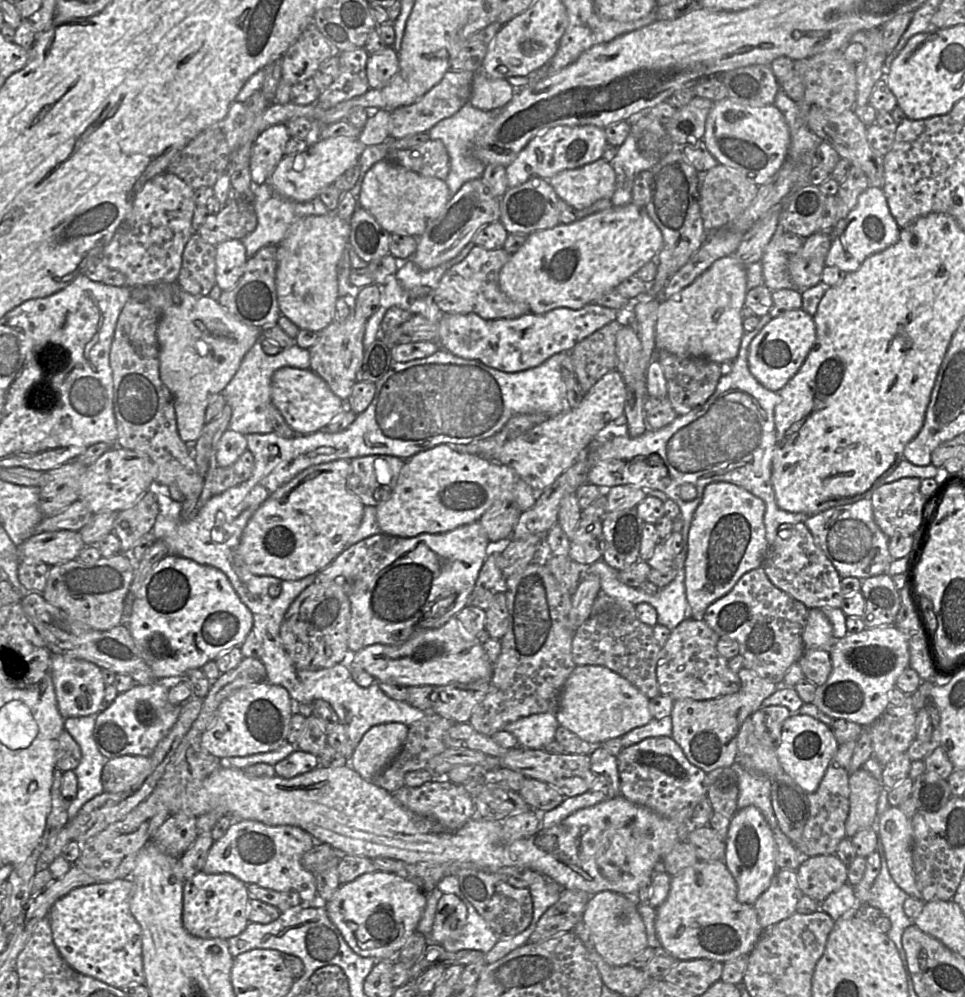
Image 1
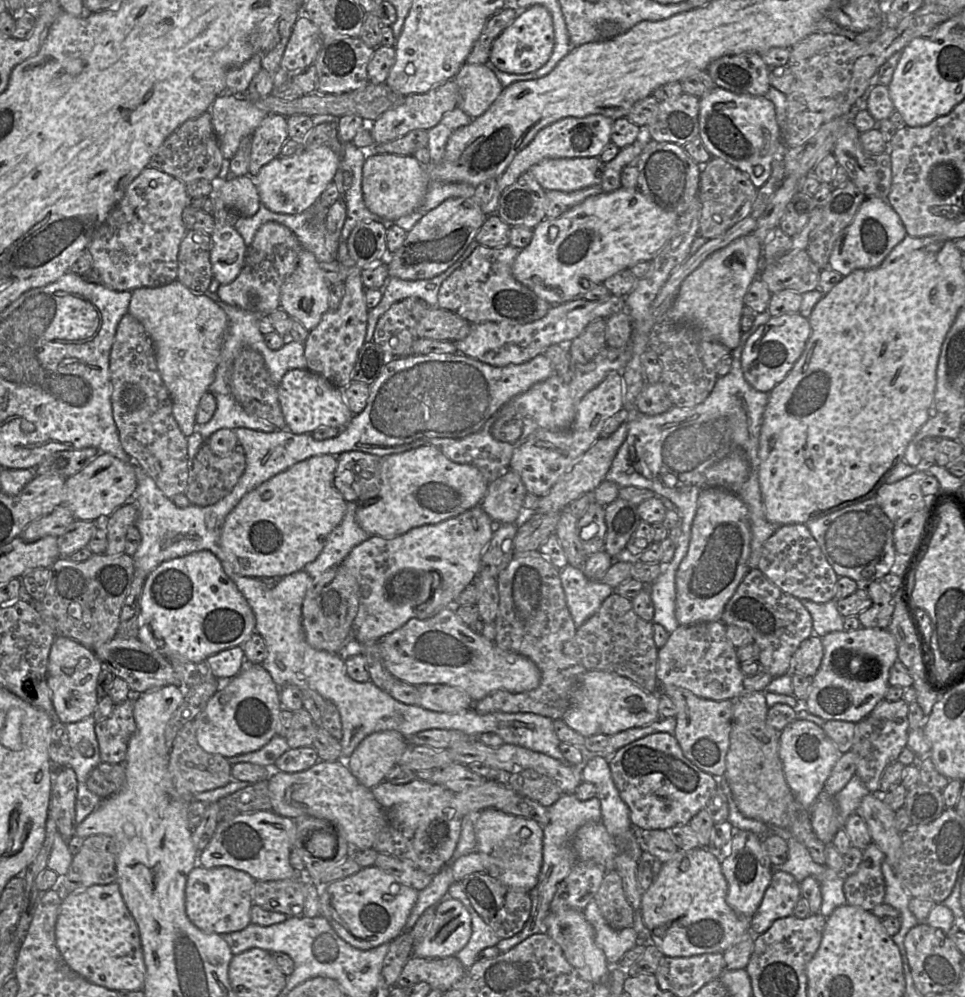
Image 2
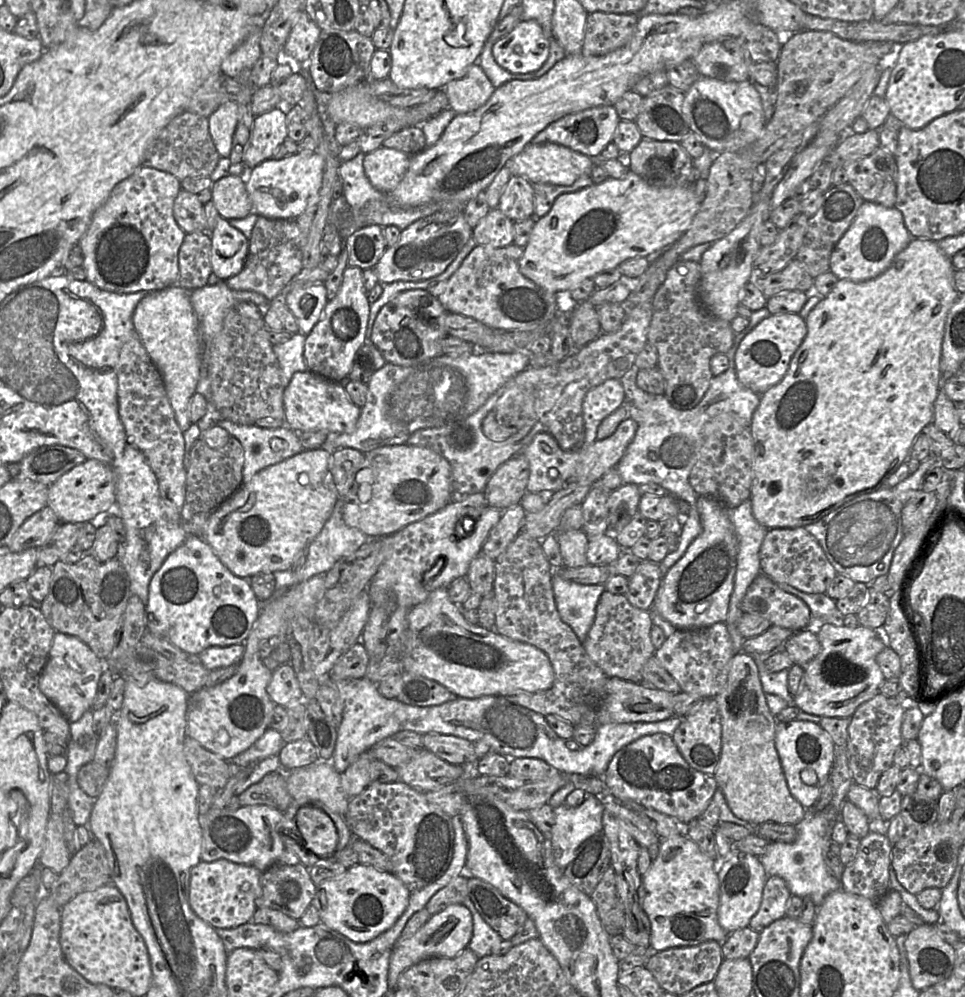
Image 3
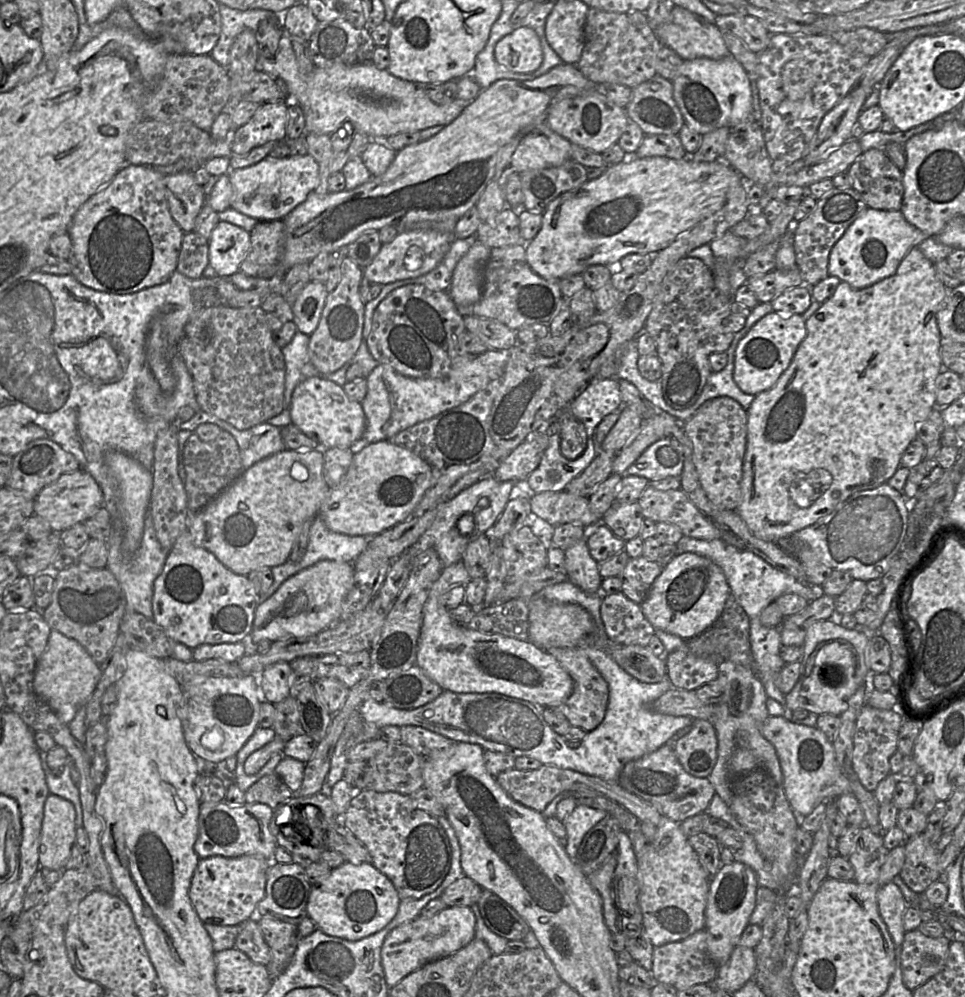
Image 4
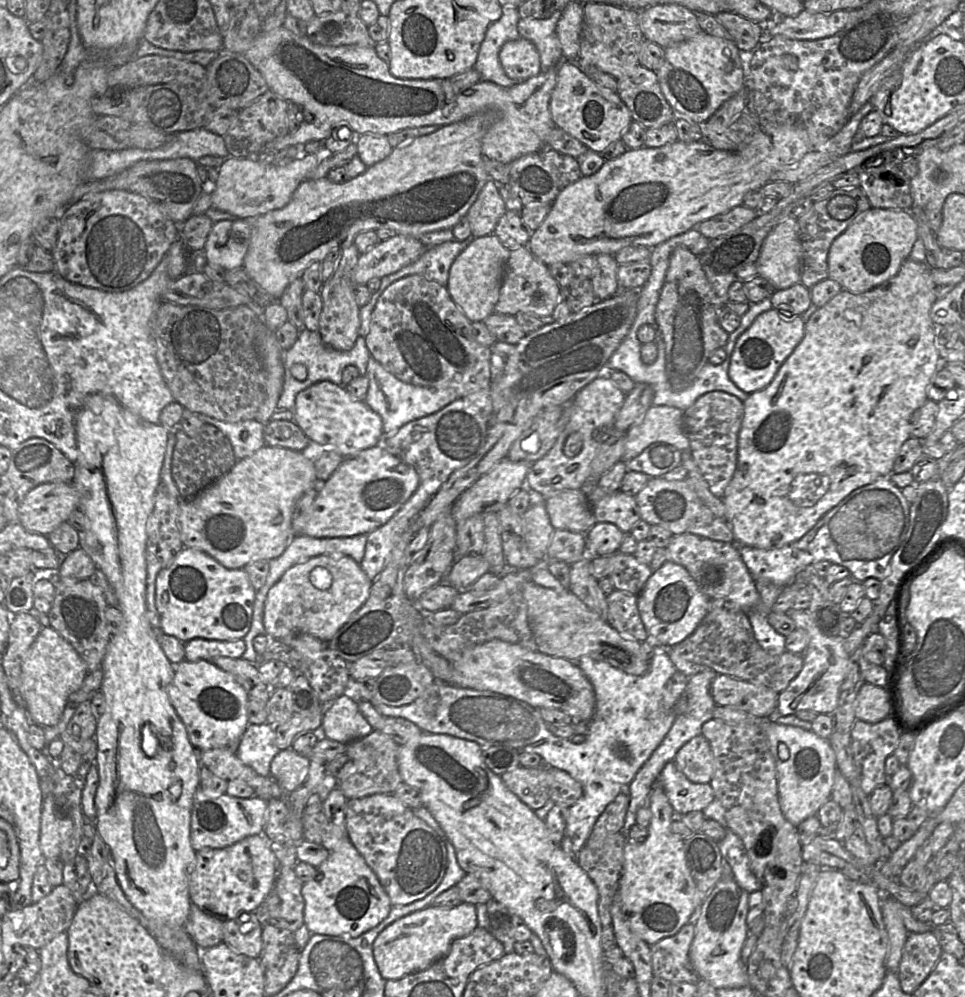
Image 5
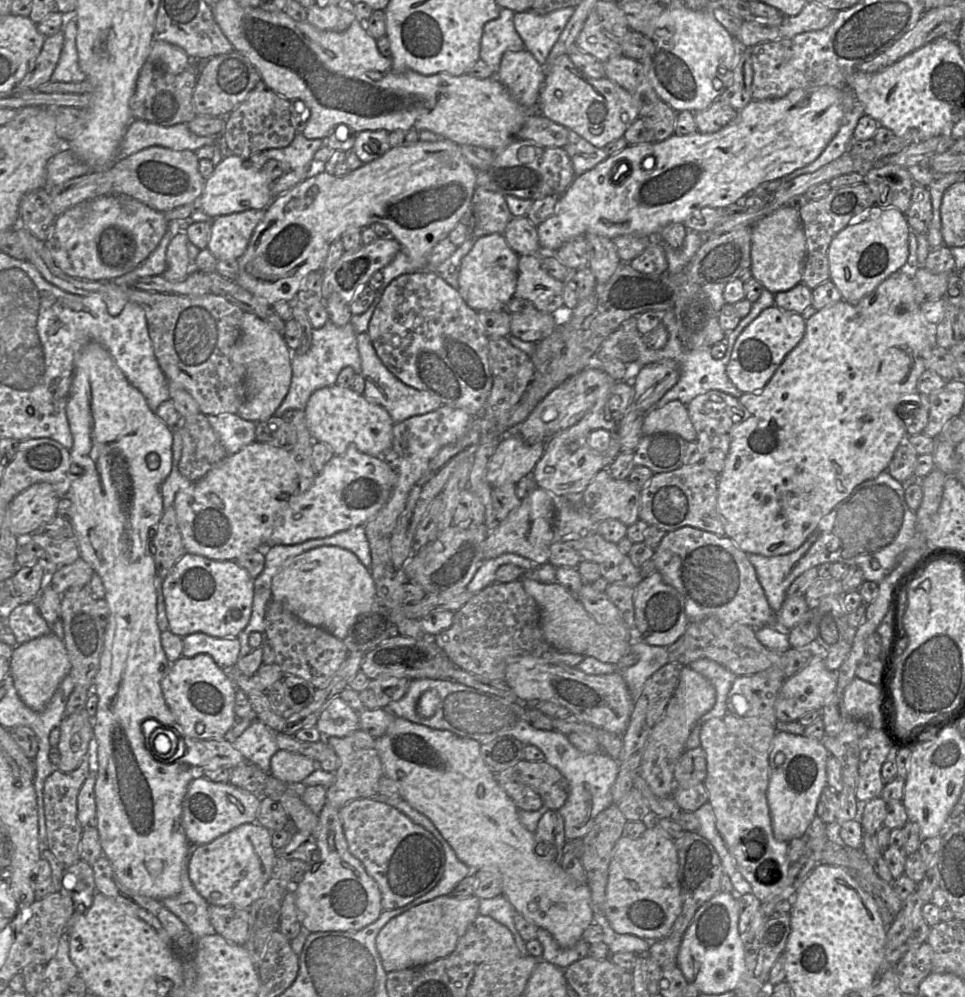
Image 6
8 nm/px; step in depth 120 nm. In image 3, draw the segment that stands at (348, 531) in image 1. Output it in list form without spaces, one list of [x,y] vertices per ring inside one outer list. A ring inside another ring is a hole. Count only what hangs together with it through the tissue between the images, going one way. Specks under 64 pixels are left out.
[[[307,449],[257,472],[223,504],[212,511],[203,528],[202,538],[209,544],[219,560],[236,576],[250,579],[257,573],[289,570],[293,562],[306,552],[308,545],[320,533],[331,516],[339,496],[334,489],[331,470],[328,469],[332,453]]]

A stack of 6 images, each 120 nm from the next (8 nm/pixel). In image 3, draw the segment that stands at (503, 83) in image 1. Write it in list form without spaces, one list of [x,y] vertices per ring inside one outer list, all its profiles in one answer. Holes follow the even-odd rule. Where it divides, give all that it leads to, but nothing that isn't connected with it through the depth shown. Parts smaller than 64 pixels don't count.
[[[478,62],[472,64],[462,78],[444,87],[448,107],[456,114],[468,114],[483,106],[495,91]]]

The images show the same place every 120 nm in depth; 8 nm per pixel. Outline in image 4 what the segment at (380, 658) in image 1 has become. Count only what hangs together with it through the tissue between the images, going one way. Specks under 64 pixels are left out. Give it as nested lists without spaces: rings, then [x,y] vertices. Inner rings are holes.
[[[459,561],[444,568],[440,577],[433,583],[423,605],[415,664],[443,690],[456,693],[499,693],[546,708],[556,707],[565,702],[572,694],[574,683],[554,656],[531,641],[468,629],[451,617],[449,609],[441,603],[441,596],[453,586],[466,585],[470,580],[463,563]]]

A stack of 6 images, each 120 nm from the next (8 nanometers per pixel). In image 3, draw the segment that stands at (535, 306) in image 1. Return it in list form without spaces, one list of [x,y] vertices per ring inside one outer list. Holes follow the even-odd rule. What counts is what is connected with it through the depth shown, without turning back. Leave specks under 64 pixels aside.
[[[631,170],[622,179],[608,177],[602,183],[562,194],[556,198],[551,210],[536,220],[519,260],[519,270],[526,278],[546,291],[571,291],[585,279],[592,279],[600,272],[617,268],[628,259],[647,257],[672,245],[689,228],[702,201],[703,197],[696,196],[692,184],[674,187],[655,186]],[[553,219],[558,220],[555,228],[551,227]]]

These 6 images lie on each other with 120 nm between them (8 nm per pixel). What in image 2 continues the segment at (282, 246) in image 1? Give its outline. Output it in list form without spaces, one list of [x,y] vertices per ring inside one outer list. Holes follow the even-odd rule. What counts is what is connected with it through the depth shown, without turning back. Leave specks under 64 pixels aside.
[[[302,249],[295,271],[286,279],[280,291],[280,308],[298,320],[309,332],[329,310],[329,285],[314,254]]]

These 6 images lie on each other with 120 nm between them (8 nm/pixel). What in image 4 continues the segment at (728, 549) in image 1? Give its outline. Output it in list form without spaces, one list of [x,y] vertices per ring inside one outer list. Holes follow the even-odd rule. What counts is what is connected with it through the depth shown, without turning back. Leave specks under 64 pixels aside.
[[[685,552],[675,555],[663,567],[640,607],[655,629],[688,640],[698,636],[717,621],[730,592],[727,578],[719,565],[708,557]]]

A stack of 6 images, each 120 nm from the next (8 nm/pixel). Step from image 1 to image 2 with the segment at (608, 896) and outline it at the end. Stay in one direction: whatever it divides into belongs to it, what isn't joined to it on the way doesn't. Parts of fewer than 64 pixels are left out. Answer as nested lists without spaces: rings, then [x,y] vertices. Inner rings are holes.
[[[594,898],[584,908],[583,915],[592,925],[595,943],[610,966],[617,966],[623,955],[638,943],[638,935],[633,927],[617,930],[606,922]]]

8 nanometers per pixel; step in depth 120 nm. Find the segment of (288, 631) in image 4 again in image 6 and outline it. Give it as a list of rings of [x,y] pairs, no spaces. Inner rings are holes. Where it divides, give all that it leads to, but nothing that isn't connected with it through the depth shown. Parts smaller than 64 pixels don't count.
[[[321,546],[295,557],[272,580],[272,600],[281,603],[303,622],[322,628],[343,640],[356,618],[368,612],[376,600],[370,570],[351,551]]]

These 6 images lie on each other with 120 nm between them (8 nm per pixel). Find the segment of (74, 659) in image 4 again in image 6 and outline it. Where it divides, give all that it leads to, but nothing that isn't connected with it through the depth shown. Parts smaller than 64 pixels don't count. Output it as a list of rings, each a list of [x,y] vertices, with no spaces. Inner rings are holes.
[[[54,633],[16,645],[9,660],[9,674],[23,703],[36,712],[43,711],[62,680],[70,673],[71,663],[64,641]]]

